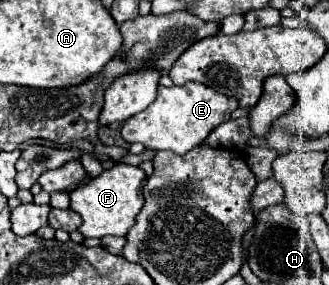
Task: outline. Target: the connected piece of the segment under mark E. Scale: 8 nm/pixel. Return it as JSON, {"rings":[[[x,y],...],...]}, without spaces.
{"rings":[[[185,83],[181,87],[163,87],[157,89],[157,99],[143,109],[141,113],[127,119],[121,127],[121,135],[127,143],[143,143],[147,149],[167,149],[177,155],[195,149],[201,141],[221,123],[231,119],[231,113],[239,107],[237,99],[225,97],[201,83]]]}

